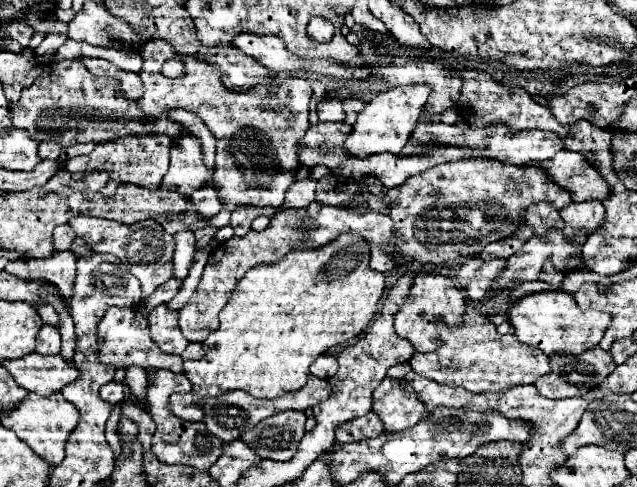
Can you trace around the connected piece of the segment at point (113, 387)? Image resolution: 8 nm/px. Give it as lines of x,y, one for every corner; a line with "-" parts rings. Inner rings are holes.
111,381
101,388
99,394
103,400
115,404
125,399
126,391
124,385

